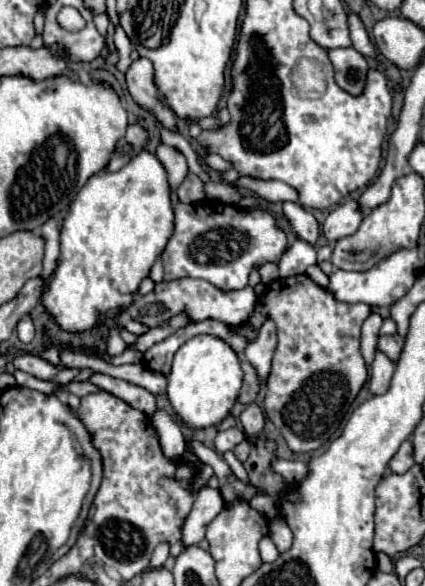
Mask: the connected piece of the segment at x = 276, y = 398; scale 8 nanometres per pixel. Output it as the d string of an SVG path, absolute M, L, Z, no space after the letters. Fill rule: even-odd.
M294 275L286 279L274 279L264 287L264 293L258 297L254 315L234 331L246 331L246 339L254 341L258 329L272 319L276 325L278 347L274 351L270 377L266 381L264 413L280 429L288 447L294 453L308 453L322 447L344 419L344 407L350 407L356 399L360 387L364 385L368 373L366 363L360 352L361 327L364 319L370 315L370 307L364 303L342 303L330 295L328 289L316 285L308 275Z

